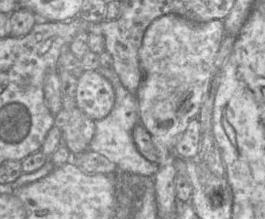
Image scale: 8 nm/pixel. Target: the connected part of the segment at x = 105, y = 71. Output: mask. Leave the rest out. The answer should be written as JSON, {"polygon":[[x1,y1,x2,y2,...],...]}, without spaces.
{"polygon":[[100,66,97,72,112,84,115,91,115,103,111,112,105,118,95,121,95,133,88,149,104,155,117,166,120,173,133,173,153,177,158,171,158,165,140,154,132,137,133,128,140,122,136,95,130,93,123,86,114,69]]}

